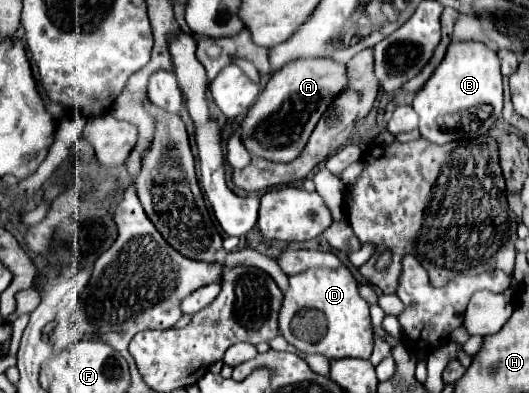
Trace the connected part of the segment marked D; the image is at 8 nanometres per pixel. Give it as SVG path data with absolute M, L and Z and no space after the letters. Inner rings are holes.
M311 268L303 274L289 278L289 290L279 312L279 330L289 344L307 352L323 354L329 360L339 358L369 358L373 352L373 326L369 318L369 306L357 292L357 280L345 268ZM303 310L315 310L325 318L325 330L301 332L297 322Z

